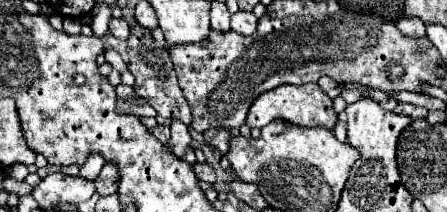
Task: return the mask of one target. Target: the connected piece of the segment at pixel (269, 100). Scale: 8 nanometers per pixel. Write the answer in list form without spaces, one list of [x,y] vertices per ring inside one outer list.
[[[307,83],[307,85],[281,85],[277,89],[271,89],[269,93],[261,93],[257,101],[253,101],[249,115],[247,115],[247,125],[249,127],[265,127],[273,119],[285,119],[293,125],[301,127],[325,127],[333,129],[337,125],[337,113],[333,111],[331,99],[321,91],[317,83]]]

